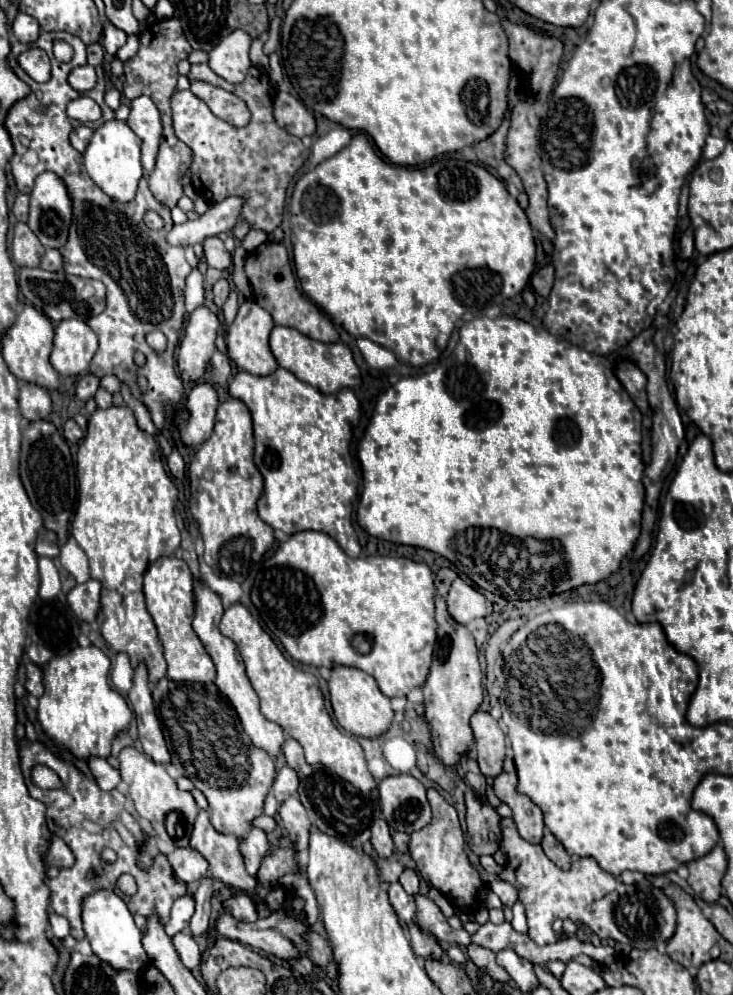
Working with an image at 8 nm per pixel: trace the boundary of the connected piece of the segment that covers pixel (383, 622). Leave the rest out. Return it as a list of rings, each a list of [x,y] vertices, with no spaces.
[[[319,531],[291,535],[289,541],[265,561],[265,569],[251,591],[251,601],[259,617],[295,661],[327,669],[335,665],[361,669],[375,677],[381,693],[387,697],[405,697],[411,689],[421,687],[429,675],[437,641],[433,597],[433,573],[425,563],[381,555],[351,559],[335,539]]]

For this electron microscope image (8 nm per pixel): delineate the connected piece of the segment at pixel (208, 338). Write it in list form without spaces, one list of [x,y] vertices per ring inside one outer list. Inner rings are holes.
[[[199,307],[189,315],[177,359],[183,381],[197,383],[205,375],[205,369],[215,351],[215,337],[219,325],[221,323],[217,315],[207,307]]]

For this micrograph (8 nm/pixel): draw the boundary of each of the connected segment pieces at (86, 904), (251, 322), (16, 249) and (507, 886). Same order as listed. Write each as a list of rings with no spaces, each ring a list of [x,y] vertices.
[[[99,889],[87,895],[81,907],[83,907],[83,913],[81,913],[83,931],[91,943],[93,953],[99,959],[111,963],[115,969],[129,969],[139,973],[139,969],[143,969],[143,965],[147,965],[149,959],[147,959],[147,953],[143,953],[141,931],[137,929],[125,901],[119,895],[115,895],[111,889]]]
[[[245,299],[239,305],[235,321],[227,327],[227,355],[231,357],[231,361],[235,361],[237,367],[251,375],[271,375],[279,367],[277,359],[269,349],[269,333],[273,327],[275,327],[273,317],[265,309],[261,309],[255,301]]]
[[[17,223],[13,227],[11,253],[19,267],[39,267],[39,259],[43,257],[45,247],[25,223]]]
[[[495,879],[491,885],[491,891],[501,899],[501,903],[505,907],[513,907],[513,903],[517,901],[517,893],[515,893],[515,887],[507,881],[501,881],[501,879]]]

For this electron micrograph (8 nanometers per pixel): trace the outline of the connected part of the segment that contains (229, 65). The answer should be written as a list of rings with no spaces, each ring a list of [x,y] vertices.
[[[237,29],[229,33],[211,53],[209,53],[209,67],[229,83],[241,83],[251,67],[249,61],[249,47],[253,37],[245,31]]]

